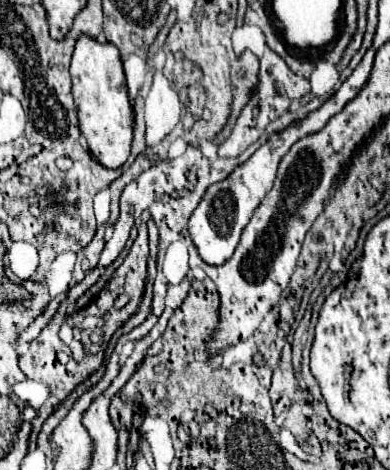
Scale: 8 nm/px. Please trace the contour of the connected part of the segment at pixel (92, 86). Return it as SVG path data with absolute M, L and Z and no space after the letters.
M81 34L73 58L71 58L73 98L79 110L79 128L85 136L91 154L105 168L119 168L129 158L133 140L133 108L127 96L125 74L121 66L121 54L111 42L97 42L91 36Z

